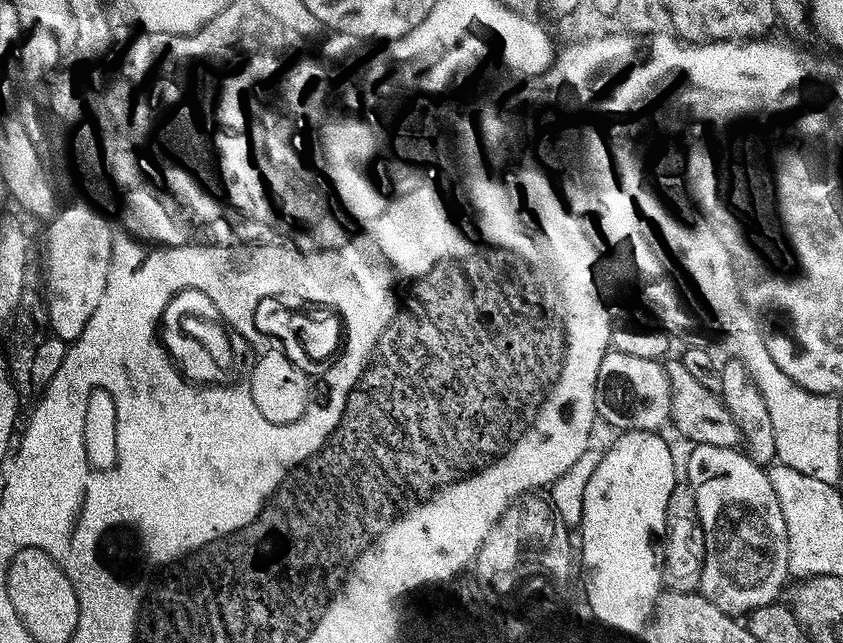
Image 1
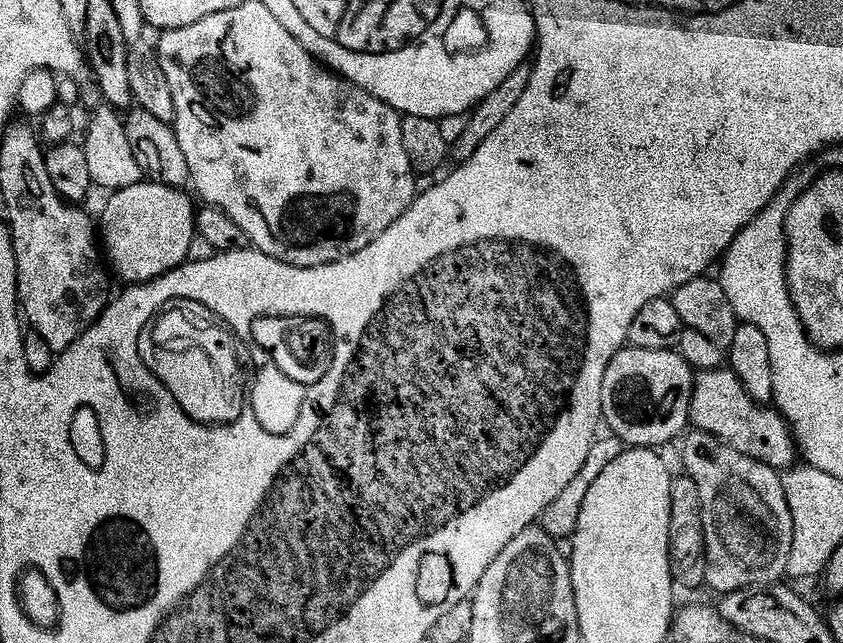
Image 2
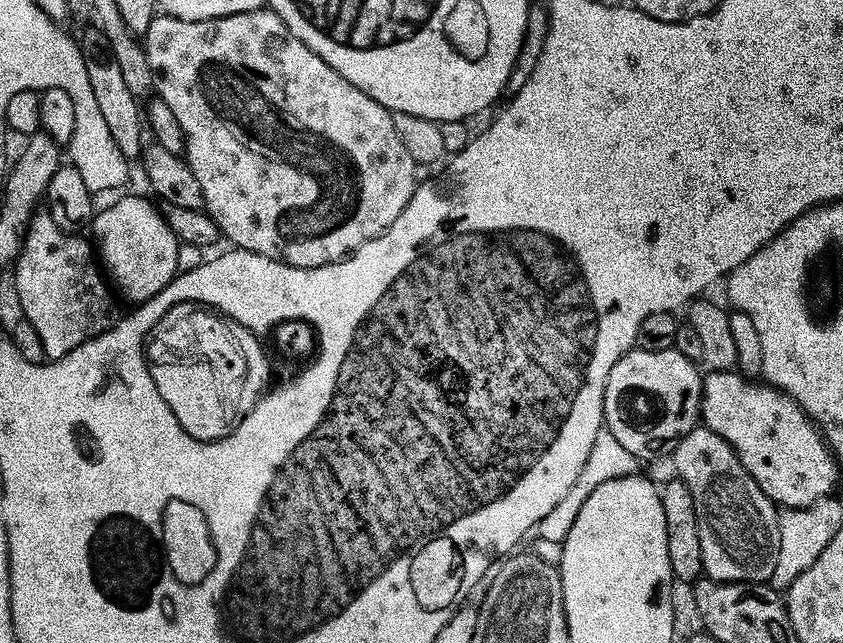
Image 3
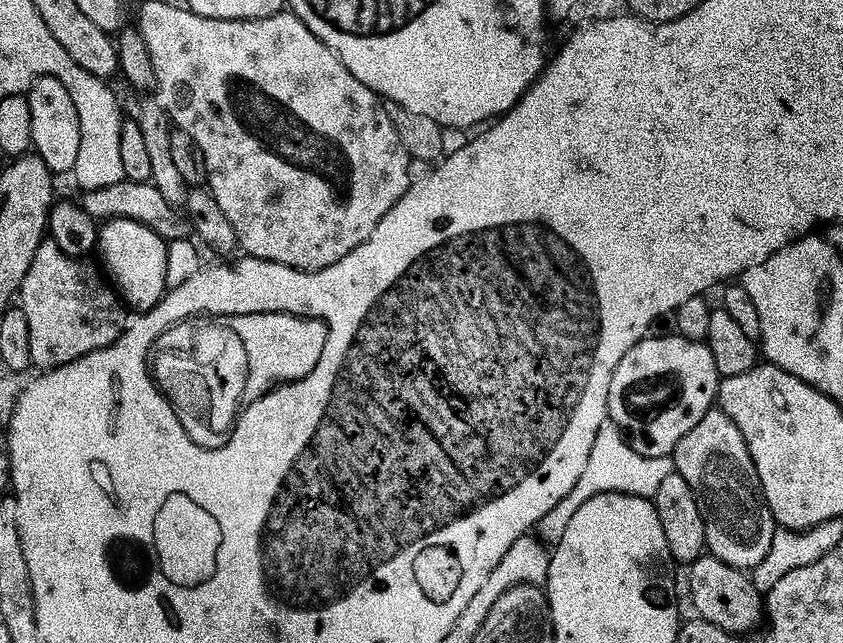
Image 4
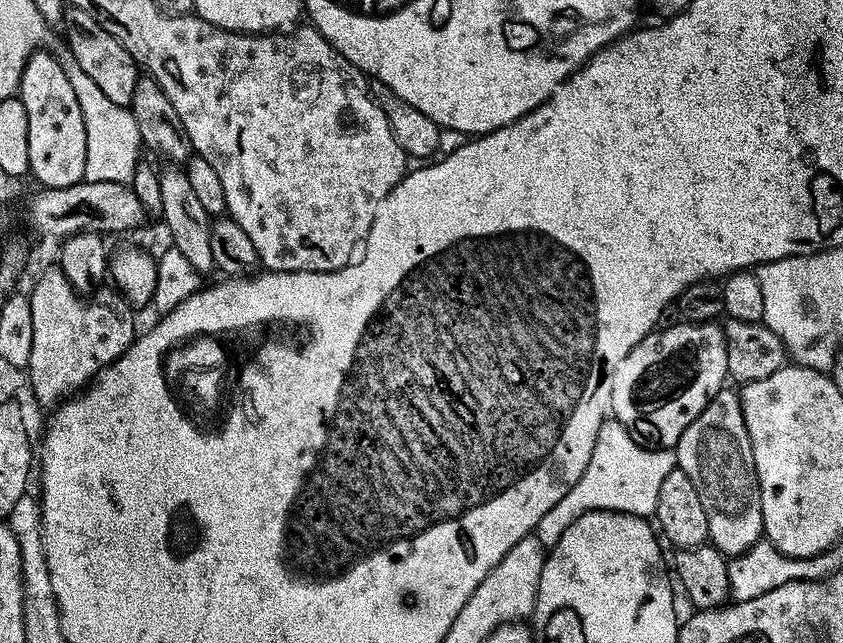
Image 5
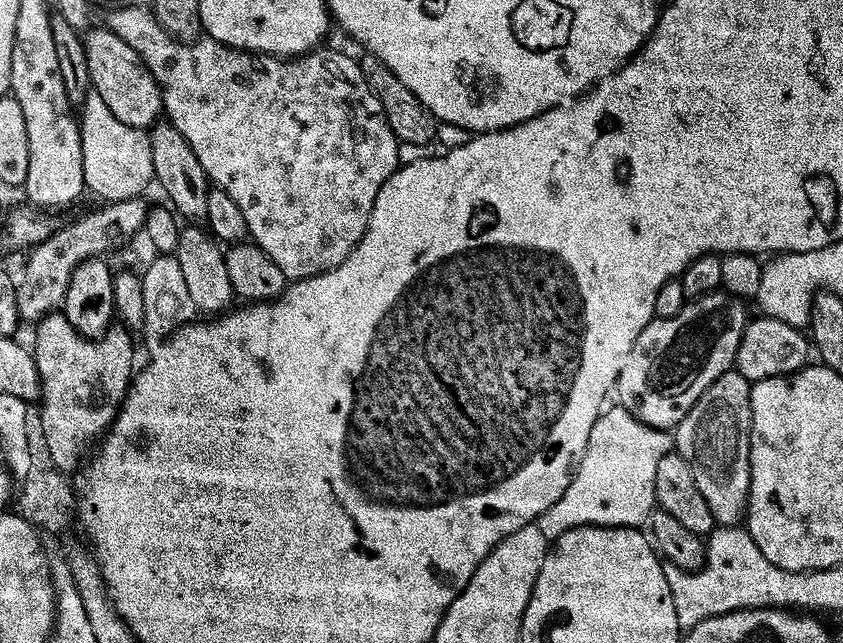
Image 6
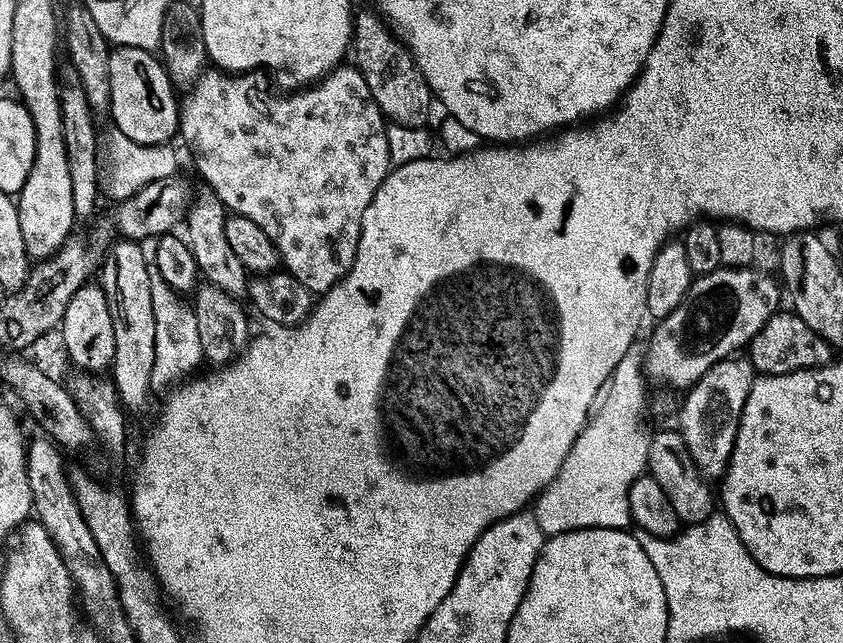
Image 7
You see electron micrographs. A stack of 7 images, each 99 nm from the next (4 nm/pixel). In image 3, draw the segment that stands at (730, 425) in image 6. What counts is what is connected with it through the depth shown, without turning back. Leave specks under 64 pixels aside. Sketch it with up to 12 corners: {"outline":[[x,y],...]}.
{"outline":[[721,436],[675,441],[703,575],[771,581],[778,508]]}

